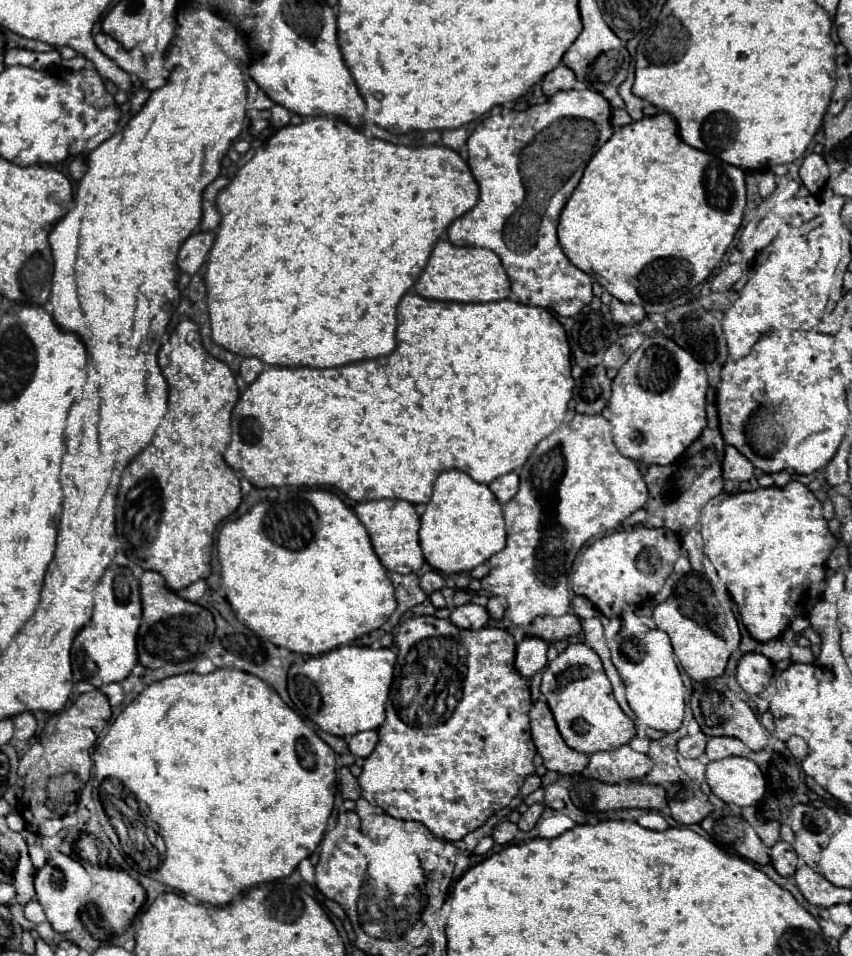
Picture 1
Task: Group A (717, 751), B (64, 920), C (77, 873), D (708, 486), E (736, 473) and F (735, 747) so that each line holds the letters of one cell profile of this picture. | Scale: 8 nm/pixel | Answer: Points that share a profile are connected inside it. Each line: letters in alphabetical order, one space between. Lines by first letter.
A F
B C
D
E

